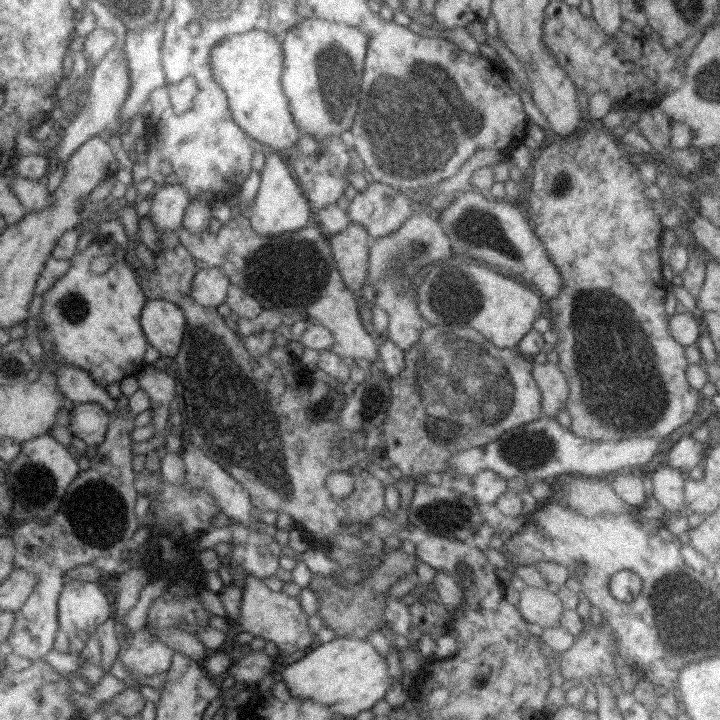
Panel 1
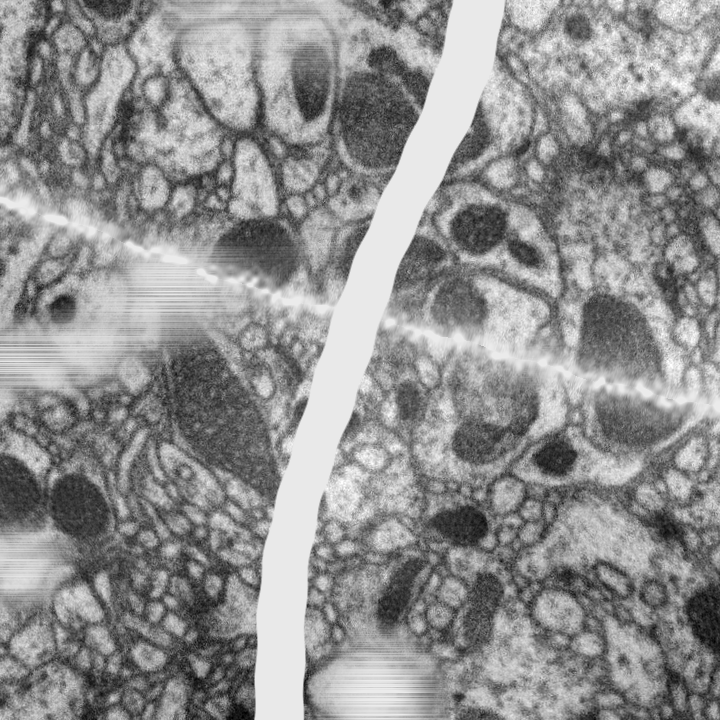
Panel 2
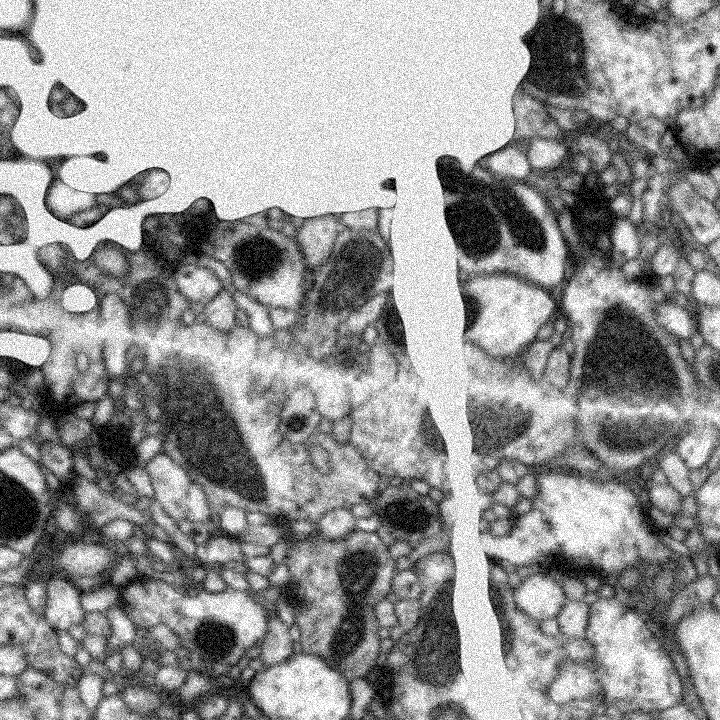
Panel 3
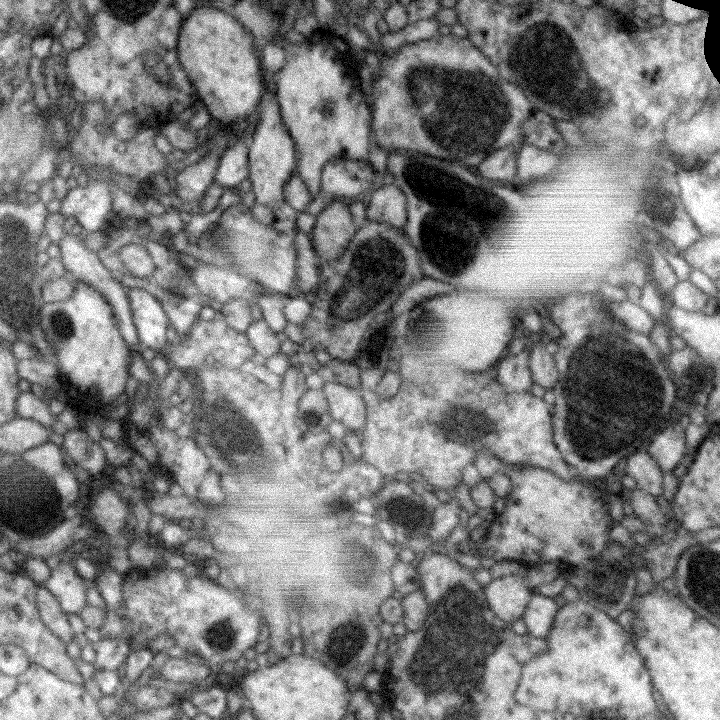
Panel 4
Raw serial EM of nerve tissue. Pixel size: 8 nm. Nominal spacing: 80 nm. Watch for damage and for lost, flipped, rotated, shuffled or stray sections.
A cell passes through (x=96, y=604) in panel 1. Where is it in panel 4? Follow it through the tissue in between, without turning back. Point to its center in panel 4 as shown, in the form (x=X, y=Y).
(x=69, y=590)

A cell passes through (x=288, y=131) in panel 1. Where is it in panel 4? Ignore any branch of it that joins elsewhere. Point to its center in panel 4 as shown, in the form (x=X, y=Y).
(x=221, y=56)

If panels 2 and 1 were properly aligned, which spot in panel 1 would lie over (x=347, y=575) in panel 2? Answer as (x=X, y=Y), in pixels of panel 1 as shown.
(x=319, y=567)

